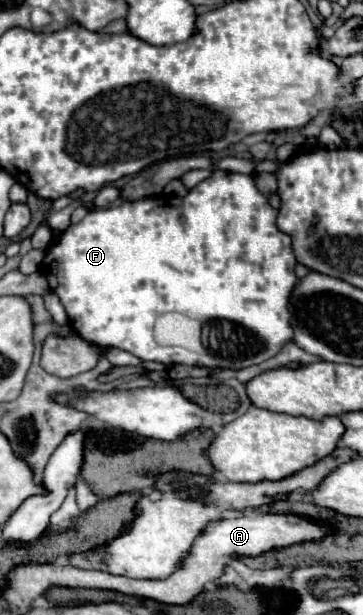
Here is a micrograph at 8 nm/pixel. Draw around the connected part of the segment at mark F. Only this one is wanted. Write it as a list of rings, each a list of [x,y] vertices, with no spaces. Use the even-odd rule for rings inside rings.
[[[215,171],[183,199],[147,197],[107,209],[91,209],[83,221],[69,225],[61,233],[53,249],[51,245],[45,249],[41,273],[65,307],[73,331],[97,347],[125,349],[141,361],[163,365],[185,363],[243,369],[277,355],[281,345],[293,339],[287,301],[297,285],[293,273],[297,261],[291,249],[291,237],[277,229],[275,219],[277,211],[257,191],[253,177]],[[169,311],[213,321],[213,333],[209,333],[209,349],[205,353],[197,355],[195,351],[159,347],[155,343],[155,319]]]

